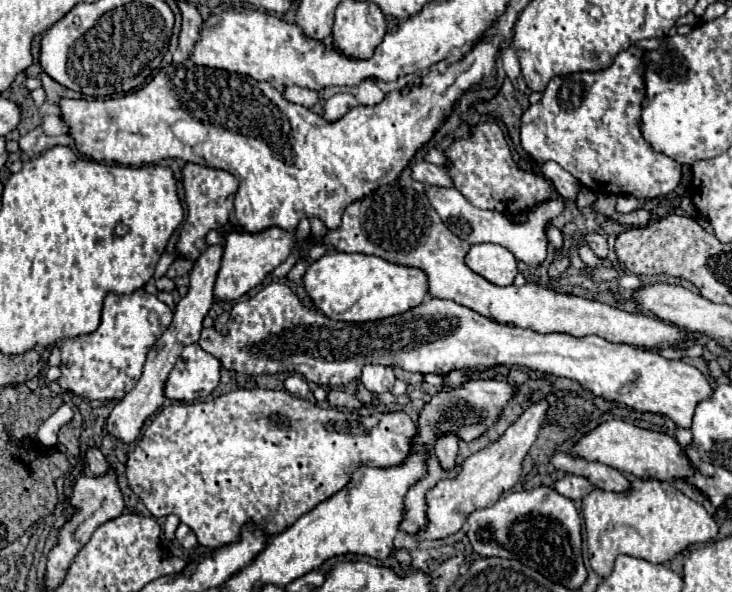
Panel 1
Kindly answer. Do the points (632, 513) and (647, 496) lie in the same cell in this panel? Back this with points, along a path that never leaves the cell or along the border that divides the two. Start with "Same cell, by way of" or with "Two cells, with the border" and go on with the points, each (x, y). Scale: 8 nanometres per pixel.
Same cell, by way of (642, 506)

